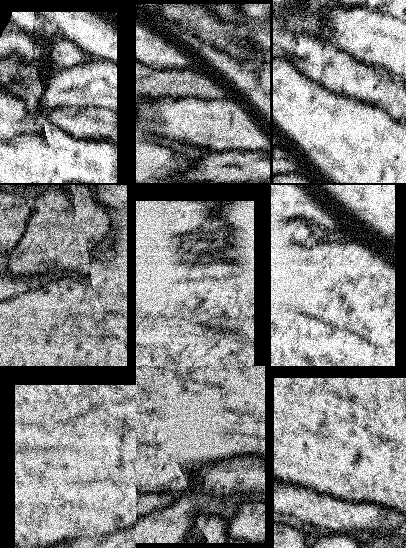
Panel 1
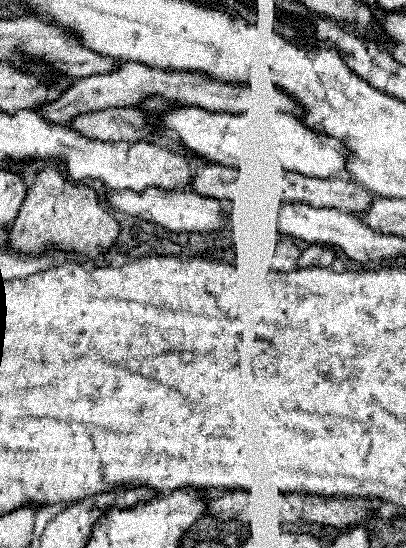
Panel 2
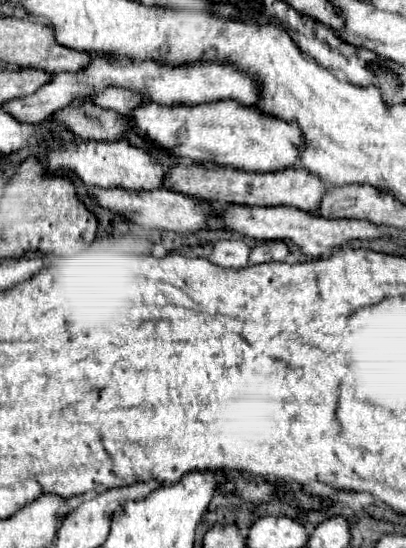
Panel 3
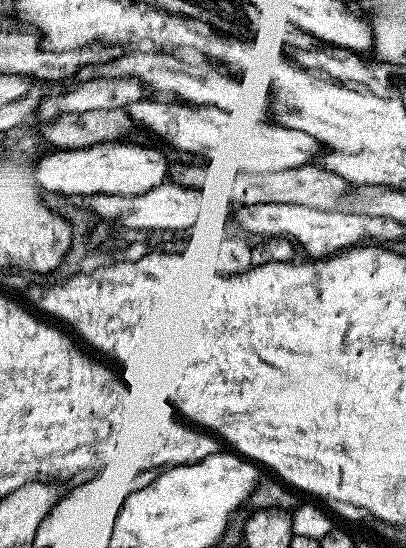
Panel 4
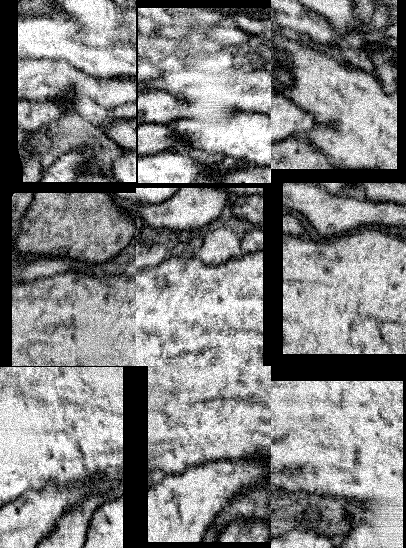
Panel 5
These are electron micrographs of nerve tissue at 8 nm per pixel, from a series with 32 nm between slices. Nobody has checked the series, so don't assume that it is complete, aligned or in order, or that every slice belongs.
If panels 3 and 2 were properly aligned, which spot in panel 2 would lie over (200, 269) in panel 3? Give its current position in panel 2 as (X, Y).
(221, 272)

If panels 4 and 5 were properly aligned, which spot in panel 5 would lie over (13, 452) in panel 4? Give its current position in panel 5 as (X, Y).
(1, 461)

